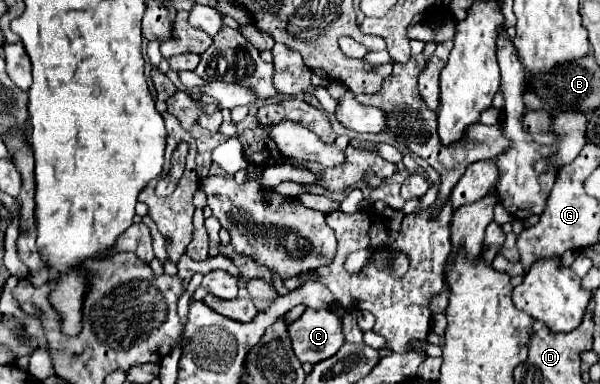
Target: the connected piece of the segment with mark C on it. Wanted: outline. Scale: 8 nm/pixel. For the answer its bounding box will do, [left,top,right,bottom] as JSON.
[289,309,343,365]

